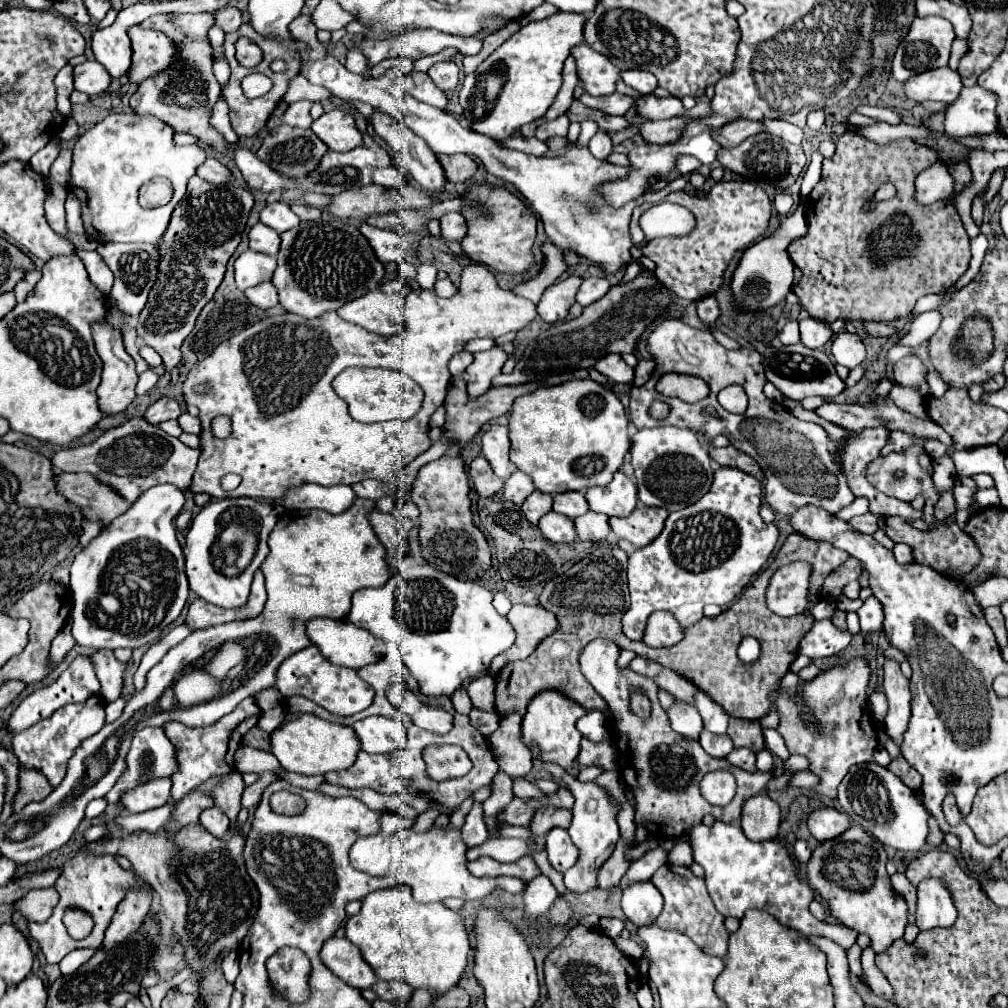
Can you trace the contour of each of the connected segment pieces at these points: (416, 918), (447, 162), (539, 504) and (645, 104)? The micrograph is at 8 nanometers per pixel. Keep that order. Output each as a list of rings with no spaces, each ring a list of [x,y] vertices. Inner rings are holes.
[[[392,887],[374,891],[362,901],[358,915],[350,917],[346,923],[346,937],[360,947],[362,957],[374,969],[376,977],[382,981],[406,981],[412,989],[426,989],[432,995],[442,995],[454,989],[466,969],[470,941],[460,915],[442,903],[416,903],[408,887]]]
[[[436,155],[448,183],[466,183],[476,173],[476,163],[468,155]]]
[[[532,491],[532,493],[526,497],[526,501],[522,503],[522,513],[526,515],[526,519],[528,519],[532,525],[536,525],[538,519],[540,519],[542,515],[546,515],[550,509],[552,509],[552,497],[546,495],[546,493],[542,493],[542,491]]]
[[[644,95],[636,99],[636,115],[642,121],[654,121],[654,119],[670,119],[676,115],[686,115],[686,109],[682,107],[682,101],[676,97],[656,97],[656,95]]]

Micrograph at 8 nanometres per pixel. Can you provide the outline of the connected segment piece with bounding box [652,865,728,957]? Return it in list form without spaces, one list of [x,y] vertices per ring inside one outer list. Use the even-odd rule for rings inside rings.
[[[662,865],[654,873],[652,883],[664,897],[664,909],[662,909],[660,917],[656,919],[656,925],[662,929],[674,929],[678,933],[688,935],[708,955],[724,957],[726,949],[728,949],[728,931],[724,927],[724,917],[716,911],[708,891],[706,891],[704,879],[694,877],[688,867]]]

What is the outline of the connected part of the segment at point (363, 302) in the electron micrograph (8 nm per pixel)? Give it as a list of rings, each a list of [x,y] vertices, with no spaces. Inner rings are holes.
[[[392,279],[346,303],[338,309],[338,315],[376,335],[396,335],[404,327],[402,307],[408,289],[406,281]]]

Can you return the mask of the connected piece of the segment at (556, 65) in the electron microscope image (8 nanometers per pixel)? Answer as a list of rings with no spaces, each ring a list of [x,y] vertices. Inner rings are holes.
[[[556,13],[542,21],[532,21],[520,27],[520,31],[516,31],[506,43],[502,43],[482,65],[476,67],[476,71],[466,75],[460,85],[460,105],[464,107],[464,117],[470,129],[502,145],[502,141],[510,139],[522,125],[544,117],[562,87],[562,65],[566,57],[572,55],[572,47],[584,43],[584,23],[584,13]],[[486,79],[502,79],[502,87],[494,97],[482,97],[486,95]]]

